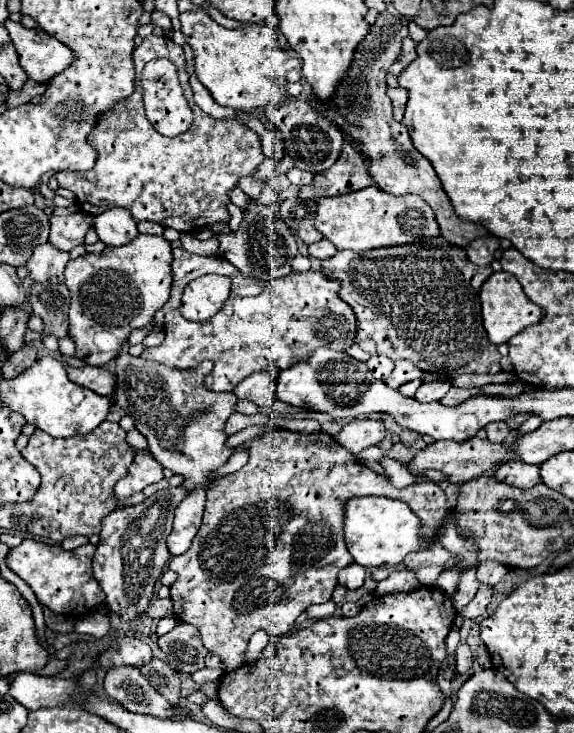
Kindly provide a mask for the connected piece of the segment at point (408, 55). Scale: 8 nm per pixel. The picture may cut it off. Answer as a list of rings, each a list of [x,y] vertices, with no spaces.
[[[406,37],[406,39],[404,39],[404,45],[402,45],[402,53],[400,53],[400,57],[394,61],[394,65],[388,69],[388,73],[390,73],[390,75],[402,73],[404,67],[408,67],[414,59],[416,59],[416,43],[414,43],[410,37]]]

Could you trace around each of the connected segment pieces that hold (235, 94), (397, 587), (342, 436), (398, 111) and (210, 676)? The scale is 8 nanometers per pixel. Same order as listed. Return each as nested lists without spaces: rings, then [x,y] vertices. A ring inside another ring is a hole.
[[[206,11],[180,13],[184,41],[194,51],[196,77],[210,91],[218,105],[250,111],[270,103],[286,101],[286,71],[298,65],[276,41],[276,33],[266,23],[246,25],[242,29],[226,29],[218,25]]]
[[[394,571],[390,573],[390,577],[386,577],[384,581],[378,583],[378,589],[374,591],[374,595],[386,595],[386,593],[396,593],[396,591],[414,591],[420,587],[420,581],[416,579],[416,575],[412,571]]]
[[[360,419],[360,421],[350,421],[348,425],[344,425],[336,441],[344,445],[350,453],[360,453],[362,449],[370,445],[378,445],[384,437],[386,437],[386,429],[380,421]]]
[[[388,89],[388,97],[392,99],[392,107],[394,107],[394,119],[396,121],[402,121],[402,115],[404,115],[404,107],[406,107],[406,99],[408,99],[408,93],[406,89]]]
[[[205,667],[195,672],[195,681],[201,682],[201,685],[206,682],[217,681],[220,679],[223,673],[223,670],[220,668]]]

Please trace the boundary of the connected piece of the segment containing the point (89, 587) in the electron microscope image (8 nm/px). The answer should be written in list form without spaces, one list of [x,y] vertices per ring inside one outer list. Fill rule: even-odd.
[[[24,539],[8,553],[8,567],[24,579],[38,601],[54,613],[70,613],[72,617],[84,617],[104,605],[104,593],[92,575],[94,545],[86,543],[74,551],[64,551],[60,545],[46,545],[32,539]]]

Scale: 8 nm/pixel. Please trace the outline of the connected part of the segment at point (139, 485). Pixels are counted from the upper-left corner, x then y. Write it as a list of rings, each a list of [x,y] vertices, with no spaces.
[[[134,455],[134,463],[130,465],[128,475],[116,485],[116,497],[120,503],[124,503],[132,493],[142,491],[146,485],[162,481],[162,465],[152,455]]]

